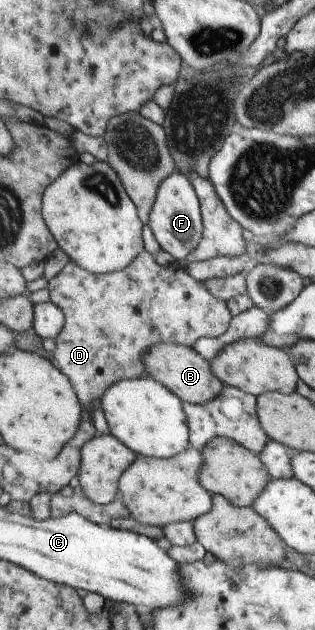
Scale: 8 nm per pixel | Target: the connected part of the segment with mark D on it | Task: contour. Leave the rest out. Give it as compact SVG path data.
M147 250L143 251L125 270L102 275L85 270L83 267L80 267L78 263L70 260L58 275L55 275L48 281L47 288L51 294L51 301L61 308L66 316L65 328L56 338L56 351L53 353L53 357L57 361L57 366L71 379L71 382L74 383L75 390L78 391L78 397L82 401L84 410L87 409L90 413L92 412L91 404L93 404L93 400L98 399L101 407L103 393L105 393L111 385L114 385L116 382L122 381L123 379L132 379L140 377L141 375L149 375L146 372L146 366L144 365L144 354L153 345L166 342L192 347L200 338L222 337L223 334L230 329L230 324L234 317L228 303L218 299L203 282L199 282L199 279L193 278L184 264L174 262L166 266L161 266L161 264L155 260L154 254L151 254L151 252Z

